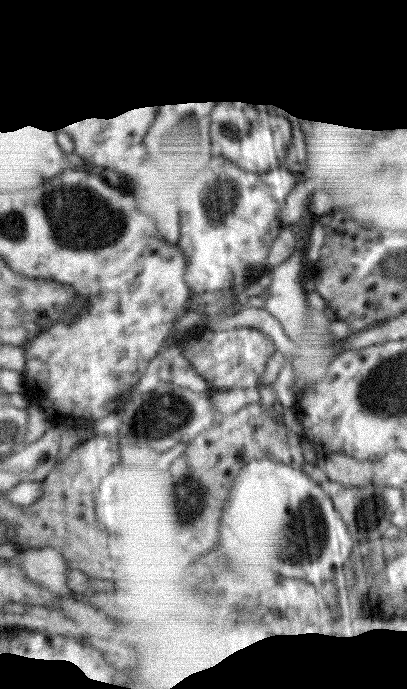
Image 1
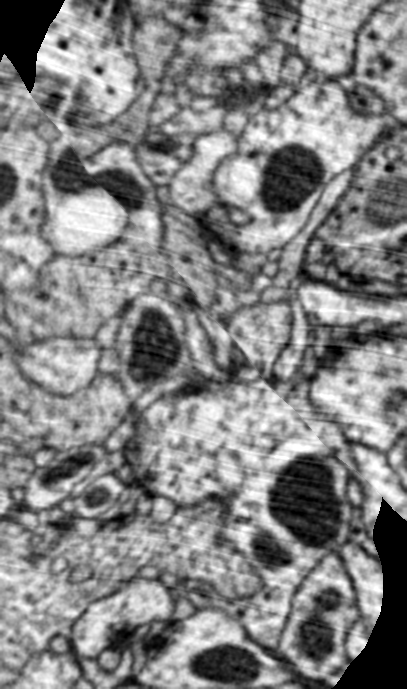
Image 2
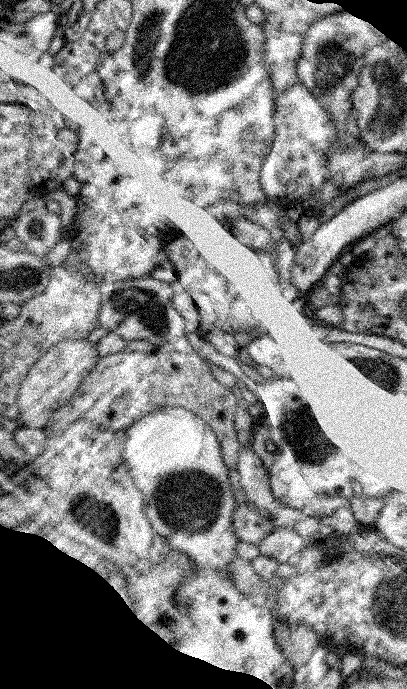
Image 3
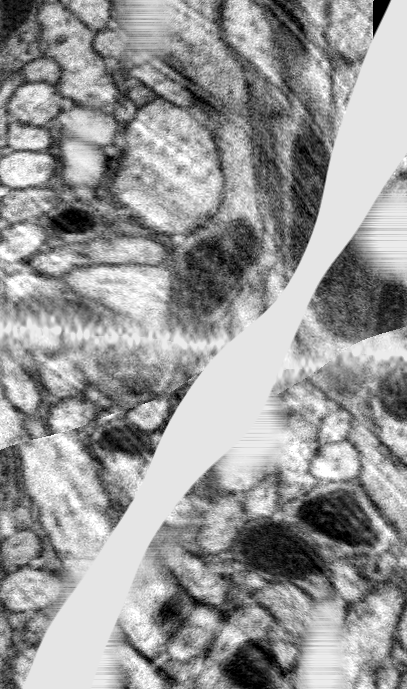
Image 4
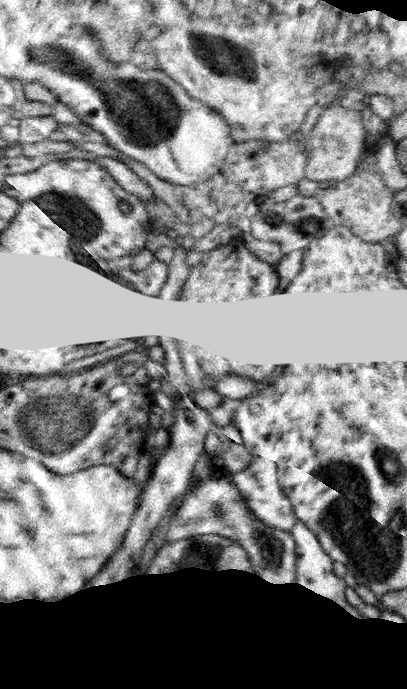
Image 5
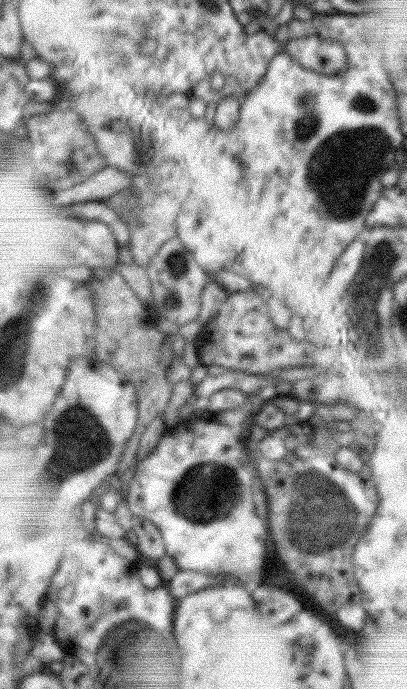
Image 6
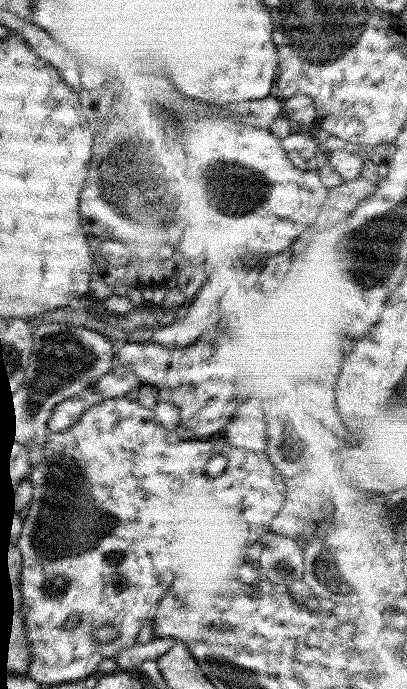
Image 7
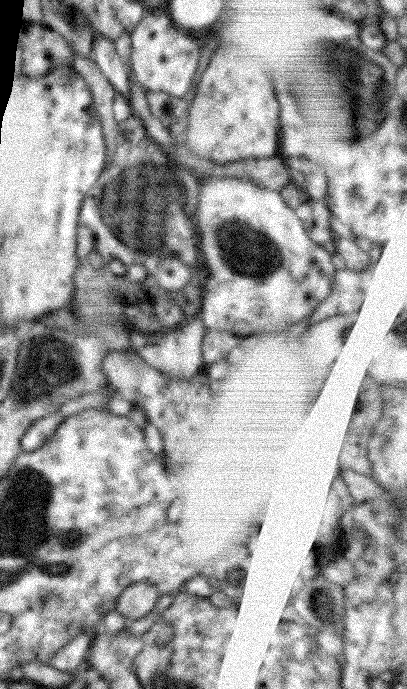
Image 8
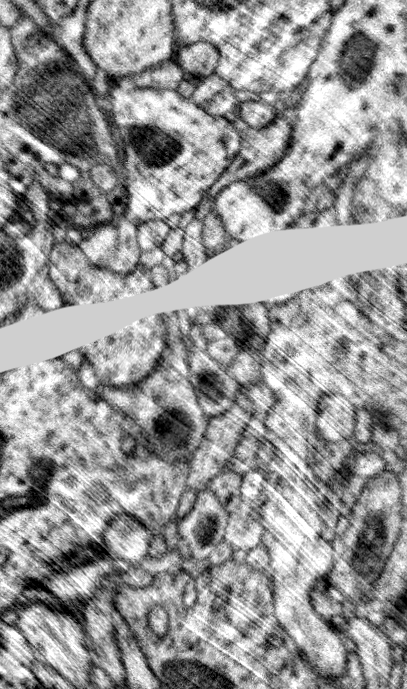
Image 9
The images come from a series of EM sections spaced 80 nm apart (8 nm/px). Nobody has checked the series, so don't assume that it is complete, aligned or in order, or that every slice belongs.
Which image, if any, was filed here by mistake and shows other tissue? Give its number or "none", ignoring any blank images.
4

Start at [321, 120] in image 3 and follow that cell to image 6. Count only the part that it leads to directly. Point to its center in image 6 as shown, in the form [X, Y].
[343, 270]

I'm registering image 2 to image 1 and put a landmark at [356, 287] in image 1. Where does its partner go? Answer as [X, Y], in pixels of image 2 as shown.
[354, 236]

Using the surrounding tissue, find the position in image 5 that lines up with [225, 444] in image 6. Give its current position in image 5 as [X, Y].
[112, 255]

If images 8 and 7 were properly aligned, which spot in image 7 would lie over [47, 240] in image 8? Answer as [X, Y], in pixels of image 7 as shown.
[47, 247]

